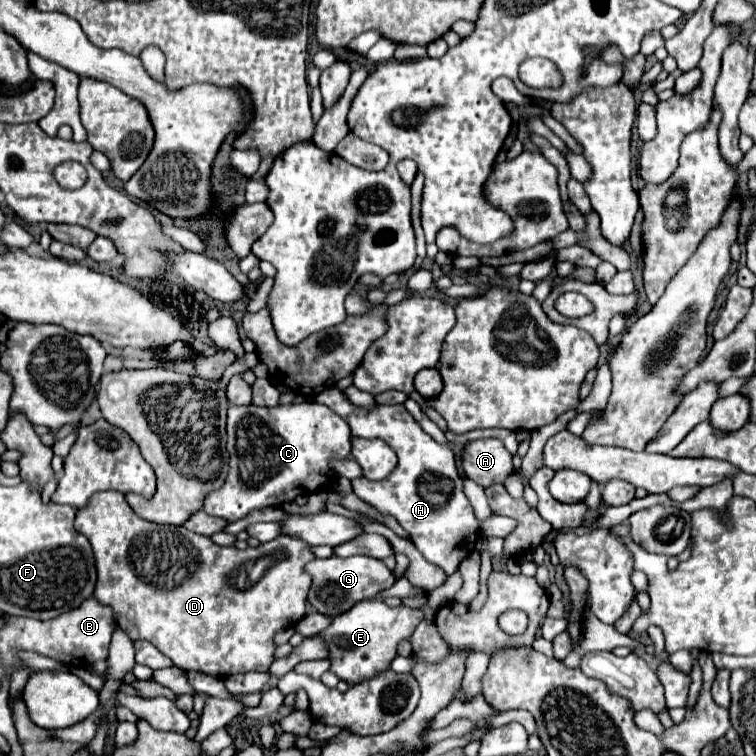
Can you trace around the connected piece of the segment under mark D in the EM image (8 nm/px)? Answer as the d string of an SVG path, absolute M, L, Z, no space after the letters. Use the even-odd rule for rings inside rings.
M117 491L95 493L89 499L89 505L77 509L75 529L89 539L93 549L97 565L97 585L93 597L113 609L117 625L131 637L131 641L145 639L157 645L157 649L161 649L161 653L165 653L165 657L169 657L173 665L183 671L199 671L217 679L233 673L267 671L273 663L273 635L281 629L293 627L305 617L311 577L303 571L303 567L315 557L309 551L309 545L299 539L279 535L269 543L247 547L243 551L237 547L219 547L209 537L189 533L185 527L163 525L161 529L161 525L137 517L125 497ZM165 555L175 555L171 567L191 569L189 575L183 581L177 581L171 589L167 587L167 575L159 577ZM265 559L267 565L263 575L249 581L251 565Z

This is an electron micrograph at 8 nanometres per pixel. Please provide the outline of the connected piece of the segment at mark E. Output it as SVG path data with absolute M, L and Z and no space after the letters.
M369 599L357 603L347 613L333 617L333 623L325 631L321 631L321 637L327 641L331 651L329 671L349 685L357 685L361 681L385 673L391 661L397 657L397 645L405 639L411 639L421 619L423 613L407 605L387 607L381 599Z

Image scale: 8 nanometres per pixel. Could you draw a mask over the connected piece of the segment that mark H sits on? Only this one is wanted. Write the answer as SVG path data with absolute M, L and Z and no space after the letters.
M325 389L315 401L329 405L351 427L351 434L361 438L383 439L399 457L397 467L385 481L355 479L353 493L363 501L393 515L399 525L413 535L413 543L421 553L449 553L449 565L461 563L469 555L479 539L479 519L473 513L469 499L463 493L463 481L455 465L453 451L447 445L435 443L407 413L403 405L377 405L373 411L363 411L351 405L343 391Z

